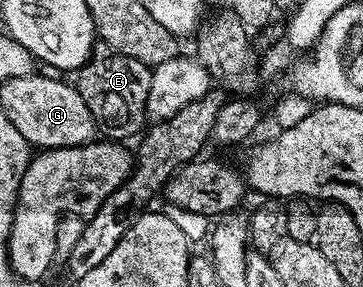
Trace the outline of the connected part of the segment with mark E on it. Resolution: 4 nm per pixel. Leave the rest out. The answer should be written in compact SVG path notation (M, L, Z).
M112 53L92 54L77 72L77 86L89 113L95 118L98 130L108 140L127 141L130 135L138 136L144 130L147 114L147 98L151 84L152 68L133 57Z

